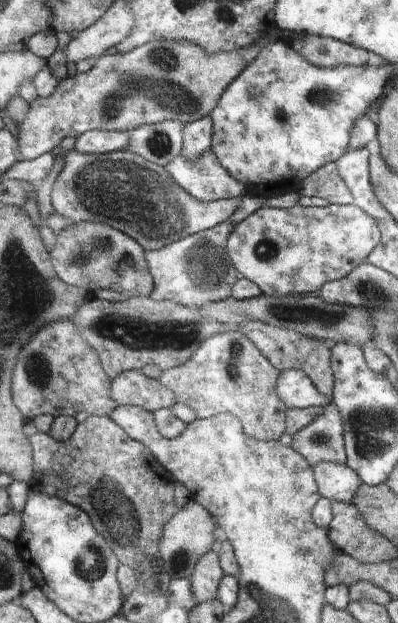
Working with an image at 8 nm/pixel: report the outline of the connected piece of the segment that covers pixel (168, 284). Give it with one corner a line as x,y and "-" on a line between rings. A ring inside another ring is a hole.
246,192
243,197
245,200
241,208
213,229
191,234
158,250
144,251
154,282
153,292
149,294
152,299
172,300
182,306
201,309
202,306
210,306
232,296
233,286
240,277
229,256
229,236
242,220
246,220
259,208
266,207
266,197
254,196
251,192

